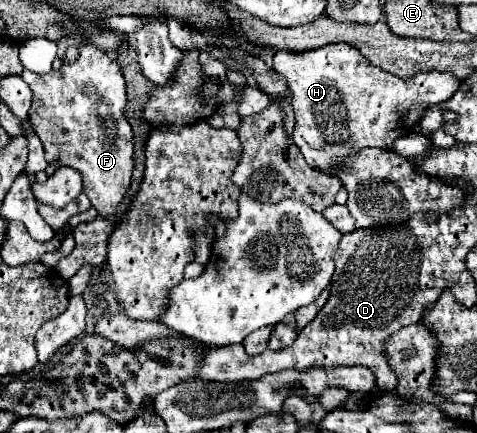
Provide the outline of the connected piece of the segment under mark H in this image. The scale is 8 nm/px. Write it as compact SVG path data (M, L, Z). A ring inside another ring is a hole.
M331 43L303 53L277 51L273 57L273 65L277 73L287 77L287 85L291 91L291 105L297 119L293 131L295 145L311 167L321 169L329 175L335 173L335 161L341 161L341 157L357 153L365 147L391 147L397 137L409 135L413 131L413 125L421 119L421 111L447 101L461 83L455 75L443 71L423 71L409 79L399 79L391 73L375 69L355 47L347 43Z

